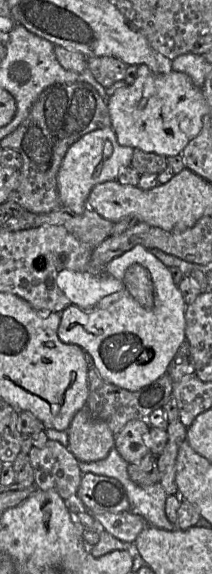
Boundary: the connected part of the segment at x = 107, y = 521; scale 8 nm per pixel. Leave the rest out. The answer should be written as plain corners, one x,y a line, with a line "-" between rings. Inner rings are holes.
91,512
109,534
131,544
134,543
140,532
149,526
142,516
130,512

